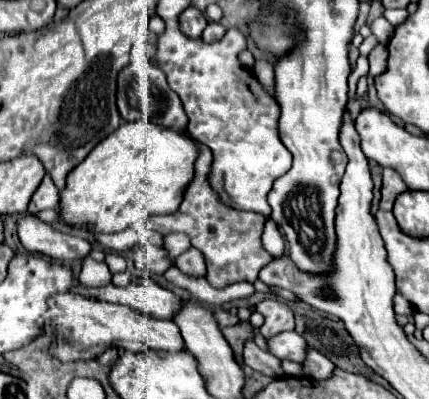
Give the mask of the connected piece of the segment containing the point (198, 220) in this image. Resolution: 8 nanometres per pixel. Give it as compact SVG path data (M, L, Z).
M193 140L199 148L199 156L195 160L195 174L189 186L185 188L185 196L177 212L165 214L165 216L151 216L149 228L167 236L171 232L183 232L191 238L191 246L195 246L203 256L207 264L207 282L215 288L225 288L235 282L255 282L259 270L273 260L273 256L263 248L261 234L263 226L267 222L267 216L259 212L247 212L237 210L223 200L219 200L217 192L209 184L209 172L211 172L211 150L205 144L199 144Z

